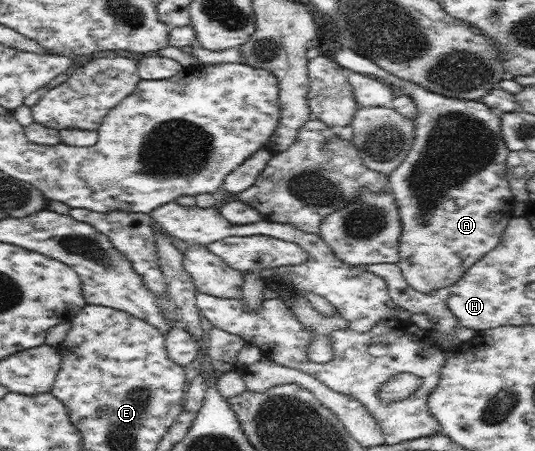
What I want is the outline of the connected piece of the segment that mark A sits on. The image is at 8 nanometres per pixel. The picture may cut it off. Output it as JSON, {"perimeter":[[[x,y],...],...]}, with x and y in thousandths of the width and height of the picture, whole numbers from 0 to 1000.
{"perimeter":[[[755,177],[755,188],[772,197],[766,213],[776,226],[779,255],[770,268],[776,271],[776,304],[772,322],[761,341],[761,348],[750,359],[750,366],[735,384],[725,388],[727,421],[735,428],[748,488],[751,490],[751,519],[746,532],[746,574],[740,583],[750,596],[759,625],[772,634],[787,650],[807,650],[819,641],[836,639],[865,610],[890,581],[895,579],[912,557],[931,545],[936,534],[940,514],[951,488],[961,479],[961,441],[957,419],[953,417],[950,397],[946,395],[946,348],[953,337],[936,295],[936,251],[920,244],[897,222],[871,222],[865,217],[832,215],[828,208],[809,206],[796,193]]]}

